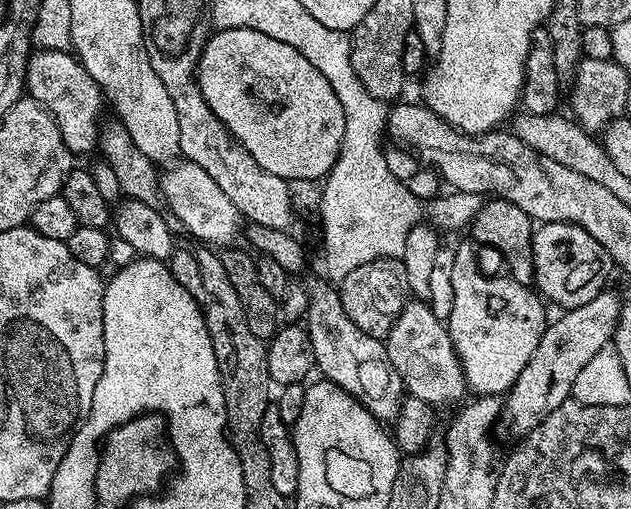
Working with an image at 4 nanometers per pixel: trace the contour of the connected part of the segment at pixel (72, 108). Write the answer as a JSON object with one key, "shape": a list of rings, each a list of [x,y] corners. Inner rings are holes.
{"shape":[[[35,50],[26,60],[24,91],[56,121],[64,145],[71,155],[81,157],[99,146],[98,118],[104,108],[104,96],[84,65],[70,51]]]}

